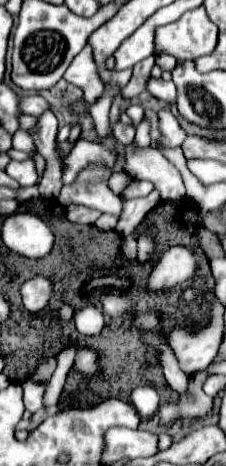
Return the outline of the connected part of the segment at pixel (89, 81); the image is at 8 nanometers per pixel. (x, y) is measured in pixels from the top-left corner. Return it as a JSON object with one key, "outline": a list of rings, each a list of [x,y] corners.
{"outline":[[[86,45],[84,51],[72,61],[68,71],[64,73],[64,79],[72,85],[78,85],[84,91],[82,103],[74,105],[74,113],[78,117],[84,117],[84,113],[88,113],[90,105],[104,91],[104,83],[98,75],[98,67],[94,67],[94,57],[92,57],[92,47],[90,45]]]}

